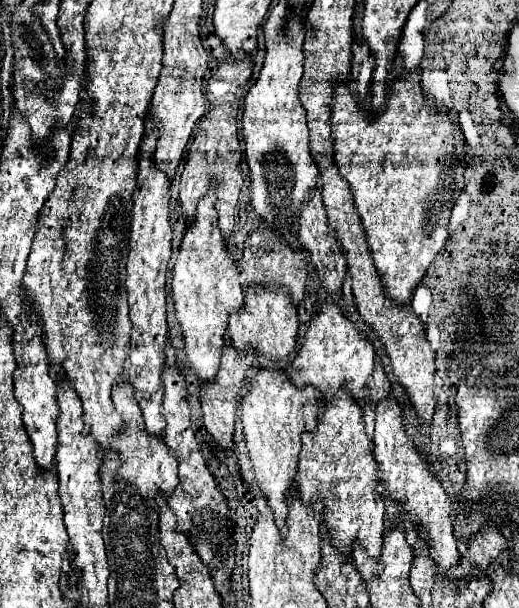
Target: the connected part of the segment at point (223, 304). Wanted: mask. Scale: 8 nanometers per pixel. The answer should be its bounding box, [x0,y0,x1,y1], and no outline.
[173,179,243,381]

